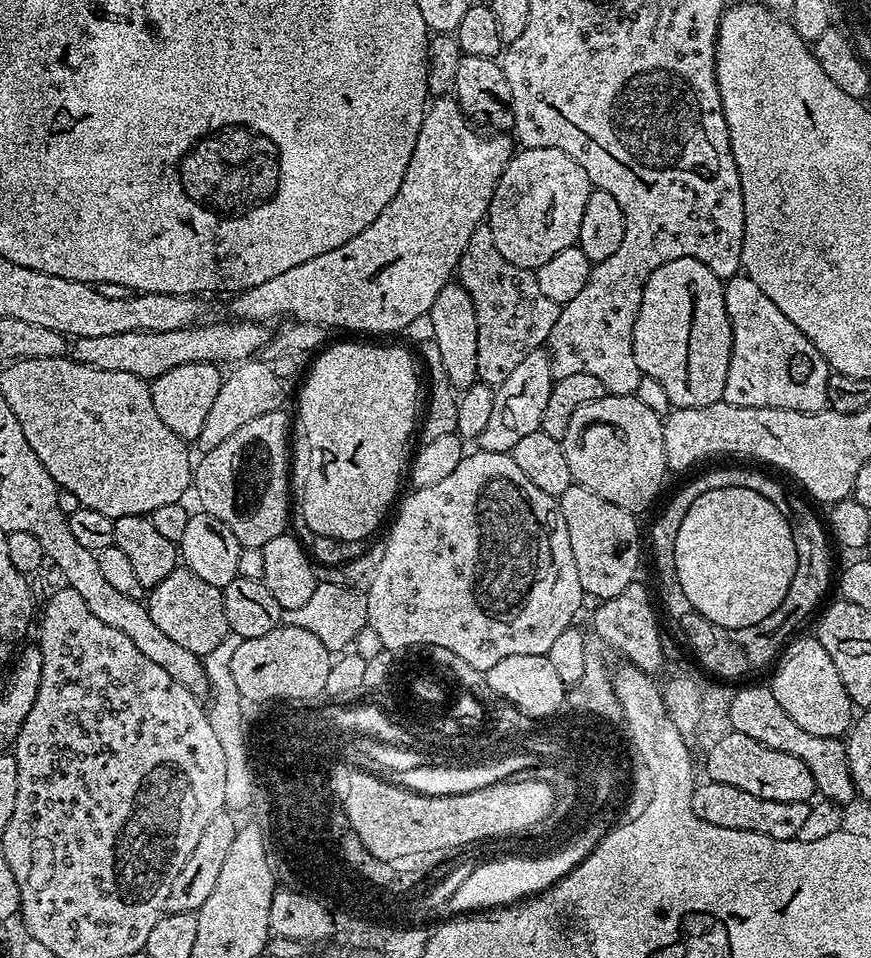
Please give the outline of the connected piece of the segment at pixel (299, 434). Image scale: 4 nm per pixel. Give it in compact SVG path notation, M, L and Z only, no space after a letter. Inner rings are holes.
M332 342L316 357L300 388L296 416L294 412L294 435L290 440L290 488L295 503L296 500L300 503L300 516L309 533L339 540L368 540L371 532L379 526L384 511L393 507L400 471L406 468L404 447L412 436L412 427L418 424L416 395L422 392L421 381L420 384L416 381L417 361L414 356L412 361L406 349L395 348L392 344Z

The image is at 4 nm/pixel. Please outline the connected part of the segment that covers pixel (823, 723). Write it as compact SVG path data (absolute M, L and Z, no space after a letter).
M815 635L799 636L785 643L771 669L770 687L774 699L794 722L798 722L798 726L802 726L802 730L810 730L810 734L819 736L843 737L854 720L852 699L846 694L846 686L842 686L842 678L838 678L830 654L826 654L826 646L822 646Z

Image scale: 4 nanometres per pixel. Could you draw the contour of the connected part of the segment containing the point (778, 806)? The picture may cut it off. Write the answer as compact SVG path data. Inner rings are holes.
M705 779L703 783L697 783L692 789L692 809L700 818L714 825L754 830L779 840L799 837L802 826L806 826L806 814L810 807L807 800L755 796L746 790L738 790L738 786L726 786L710 779Z

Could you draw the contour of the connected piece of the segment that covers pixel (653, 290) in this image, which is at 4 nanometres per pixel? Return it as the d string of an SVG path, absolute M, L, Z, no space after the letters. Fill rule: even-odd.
M674 258L655 268L642 290L632 345L640 375L654 378L666 390L672 408L721 403L732 349L724 281L694 258Z

